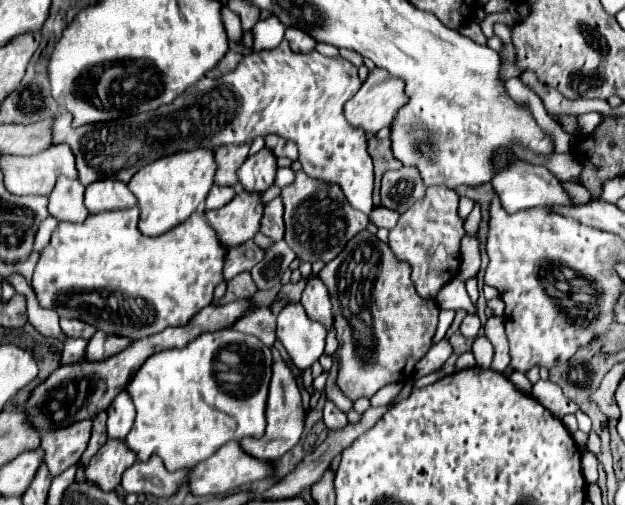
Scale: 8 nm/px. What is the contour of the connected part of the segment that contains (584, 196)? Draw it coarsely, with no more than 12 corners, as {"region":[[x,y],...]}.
{"region":[[561,182],[573,202],[587,202],[591,194],[575,182]]}

